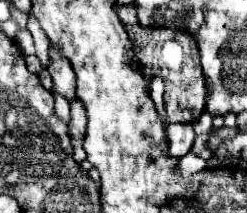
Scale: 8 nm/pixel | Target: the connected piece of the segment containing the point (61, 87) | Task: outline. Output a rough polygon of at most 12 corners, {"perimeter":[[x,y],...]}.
{"perimeter":[[50,49],[52,63],[52,91],[76,99],[74,71],[54,49]]}

